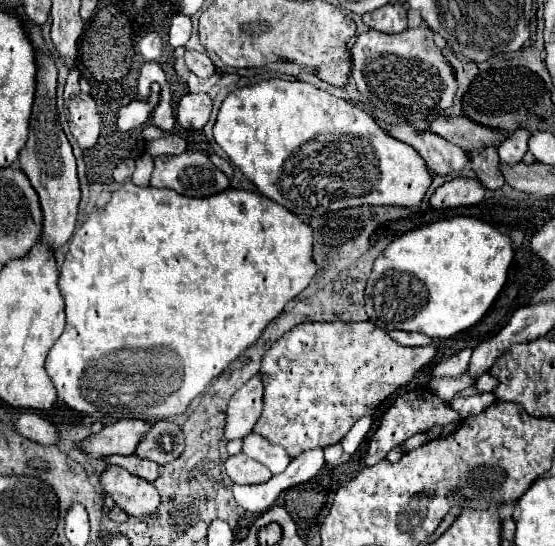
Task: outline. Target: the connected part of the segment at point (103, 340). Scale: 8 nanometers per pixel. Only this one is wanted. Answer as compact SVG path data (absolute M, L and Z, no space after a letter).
M125 182L119 190L113 192L113 198L103 208L95 208L91 212L91 216L81 224L79 230L75 230L71 238L71 246L59 276L61 296L67 306L67 324L47 354L45 370L57 388L59 400L75 412L89 416L105 414L111 418L135 418L147 422L179 416L189 408L191 400L211 384L215 376L219 376L233 360L237 360L251 344L259 340L267 324L283 312L287 302L291 302L299 292L307 288L315 272L317 264L313 260L313 230L307 222L301 222L293 212L275 204L263 194L229 188L227 192L209 198L187 198L173 190L159 190L153 186L139 188L133 182Z

